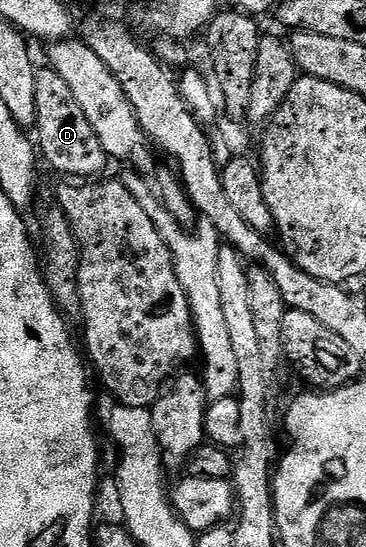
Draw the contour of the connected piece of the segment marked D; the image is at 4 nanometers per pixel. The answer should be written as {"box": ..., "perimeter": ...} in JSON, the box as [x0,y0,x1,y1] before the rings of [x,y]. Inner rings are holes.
{"box":[34,68,110,180],"perimeter":[[[40,68],[36,71],[34,80],[34,112],[36,113],[35,141],[38,150],[44,153],[44,158],[60,174],[73,174],[76,180],[92,180],[110,165],[108,154],[102,148],[102,140],[90,128],[90,120],[86,120],[86,112],[78,105],[74,92],[51,68]]]}

